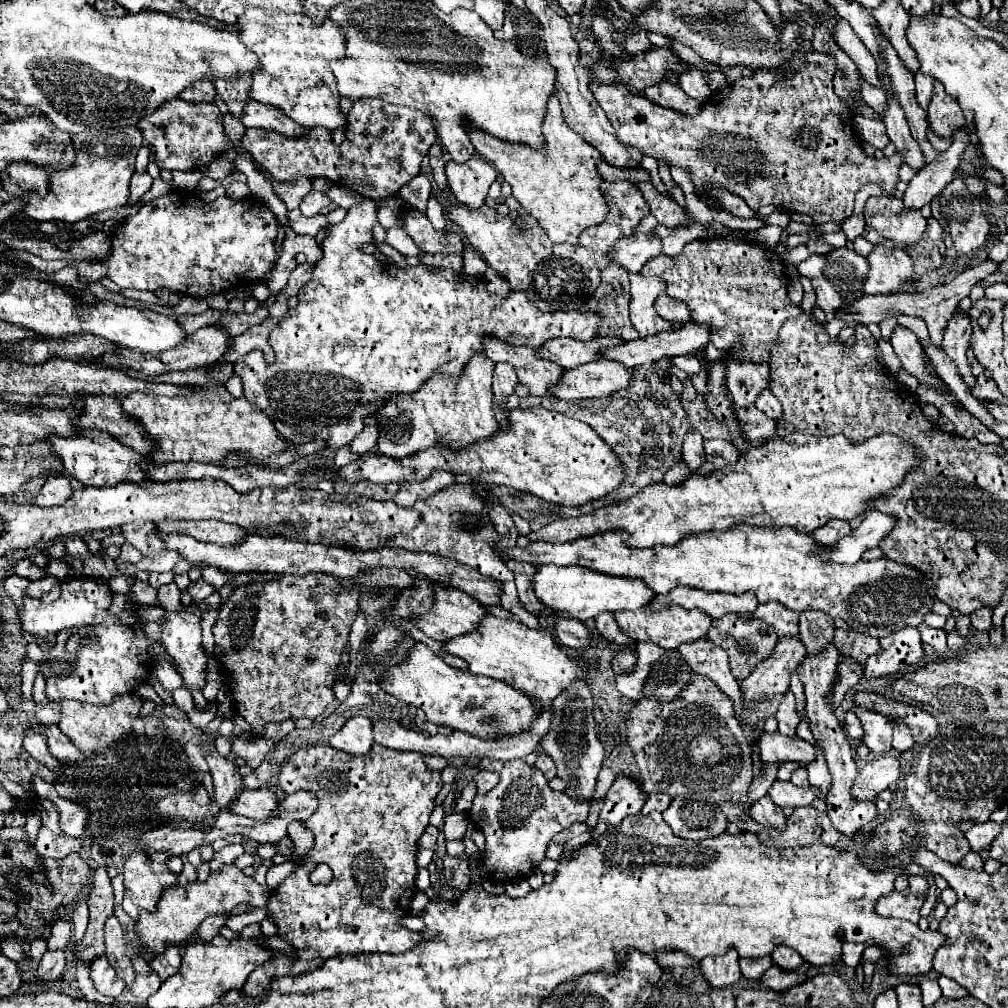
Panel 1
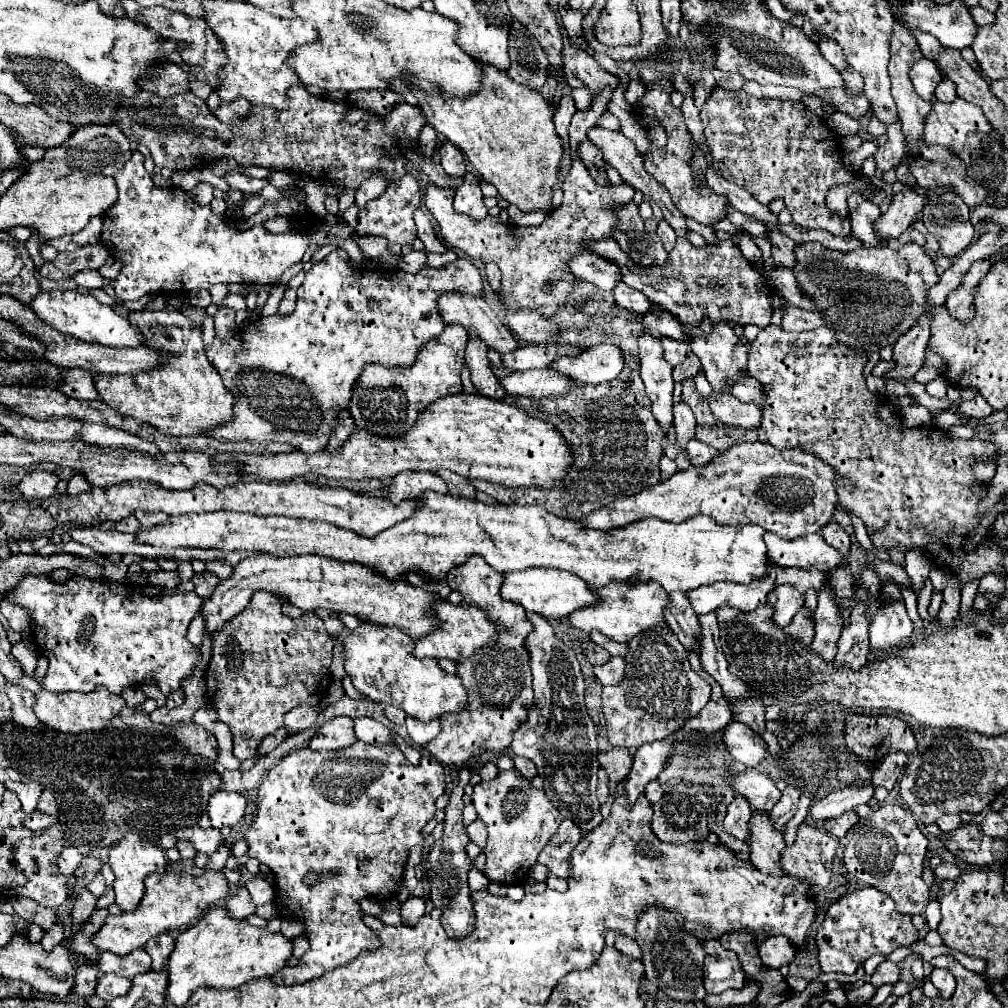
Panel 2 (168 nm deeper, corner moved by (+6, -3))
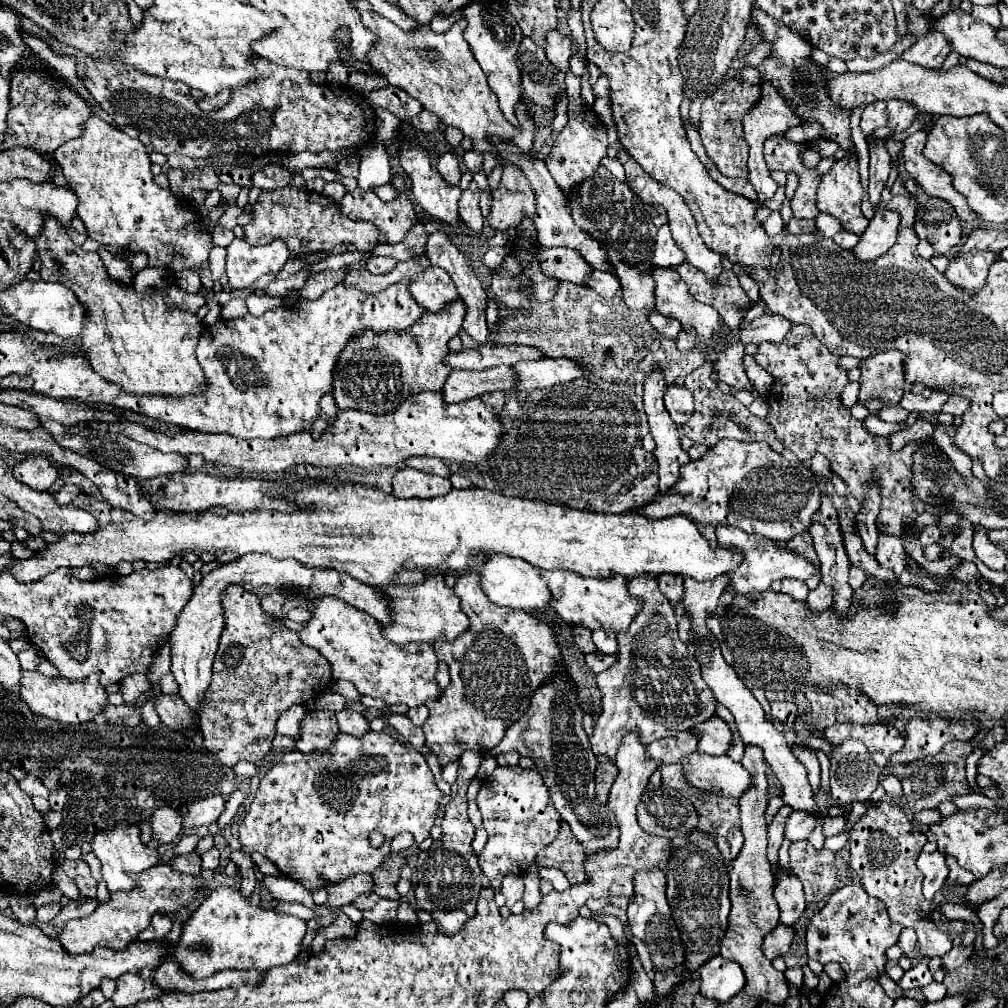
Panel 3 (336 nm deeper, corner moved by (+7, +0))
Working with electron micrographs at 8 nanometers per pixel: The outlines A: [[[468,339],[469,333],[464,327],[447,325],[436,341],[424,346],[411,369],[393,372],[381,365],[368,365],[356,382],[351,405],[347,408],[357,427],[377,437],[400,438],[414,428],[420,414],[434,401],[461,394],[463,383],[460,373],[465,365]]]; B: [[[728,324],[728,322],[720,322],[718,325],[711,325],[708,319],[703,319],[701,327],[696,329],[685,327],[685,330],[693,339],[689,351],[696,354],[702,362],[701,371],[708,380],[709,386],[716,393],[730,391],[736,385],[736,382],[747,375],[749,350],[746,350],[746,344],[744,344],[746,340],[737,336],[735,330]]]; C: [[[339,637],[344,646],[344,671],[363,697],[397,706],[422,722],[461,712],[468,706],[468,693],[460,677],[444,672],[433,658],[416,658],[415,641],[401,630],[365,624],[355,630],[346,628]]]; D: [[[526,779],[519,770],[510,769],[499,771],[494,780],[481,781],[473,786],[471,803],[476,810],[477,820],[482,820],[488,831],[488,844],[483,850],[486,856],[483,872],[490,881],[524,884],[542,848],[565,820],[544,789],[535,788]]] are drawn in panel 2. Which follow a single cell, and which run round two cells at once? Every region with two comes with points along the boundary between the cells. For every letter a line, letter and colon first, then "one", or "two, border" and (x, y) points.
A: one
B: one
C: one
D: one

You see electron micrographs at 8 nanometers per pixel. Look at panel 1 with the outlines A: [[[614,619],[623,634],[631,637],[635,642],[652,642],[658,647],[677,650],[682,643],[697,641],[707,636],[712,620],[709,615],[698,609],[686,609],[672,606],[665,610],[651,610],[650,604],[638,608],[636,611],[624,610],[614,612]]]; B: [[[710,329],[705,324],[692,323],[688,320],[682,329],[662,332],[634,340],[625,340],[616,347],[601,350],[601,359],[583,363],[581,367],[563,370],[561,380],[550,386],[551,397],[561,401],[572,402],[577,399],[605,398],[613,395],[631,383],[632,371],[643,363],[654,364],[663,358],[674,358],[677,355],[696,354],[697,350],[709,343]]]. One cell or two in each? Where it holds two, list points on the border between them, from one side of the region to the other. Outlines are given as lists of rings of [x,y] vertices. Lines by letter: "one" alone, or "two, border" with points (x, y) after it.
A: one
B: two, border (601, 358), (617, 360), (623, 366), (632, 370)

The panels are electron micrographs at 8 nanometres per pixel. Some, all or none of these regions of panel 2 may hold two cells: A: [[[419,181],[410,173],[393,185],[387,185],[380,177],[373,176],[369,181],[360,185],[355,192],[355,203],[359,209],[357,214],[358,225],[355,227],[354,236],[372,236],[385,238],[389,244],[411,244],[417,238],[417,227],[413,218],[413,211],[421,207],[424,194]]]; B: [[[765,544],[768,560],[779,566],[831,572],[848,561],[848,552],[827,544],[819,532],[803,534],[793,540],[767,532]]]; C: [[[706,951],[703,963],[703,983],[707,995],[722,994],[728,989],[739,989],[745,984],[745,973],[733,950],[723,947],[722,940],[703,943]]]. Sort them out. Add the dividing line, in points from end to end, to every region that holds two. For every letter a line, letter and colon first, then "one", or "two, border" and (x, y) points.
A: two, border (387, 185), (383, 192), (373, 197), (359, 210)
B: one
C: one

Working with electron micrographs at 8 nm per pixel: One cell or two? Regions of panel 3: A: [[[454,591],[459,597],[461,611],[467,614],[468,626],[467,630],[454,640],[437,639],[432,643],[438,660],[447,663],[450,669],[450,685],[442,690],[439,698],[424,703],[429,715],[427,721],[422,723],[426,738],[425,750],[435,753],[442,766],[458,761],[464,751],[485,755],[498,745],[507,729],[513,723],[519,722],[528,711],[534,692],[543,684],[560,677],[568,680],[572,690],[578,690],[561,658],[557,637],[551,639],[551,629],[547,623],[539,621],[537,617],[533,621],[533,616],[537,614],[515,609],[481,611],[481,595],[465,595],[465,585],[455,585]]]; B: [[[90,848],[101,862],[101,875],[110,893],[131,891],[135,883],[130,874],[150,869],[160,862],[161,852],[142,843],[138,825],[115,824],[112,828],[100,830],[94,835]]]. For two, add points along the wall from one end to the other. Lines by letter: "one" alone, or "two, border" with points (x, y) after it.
A: one
B: one

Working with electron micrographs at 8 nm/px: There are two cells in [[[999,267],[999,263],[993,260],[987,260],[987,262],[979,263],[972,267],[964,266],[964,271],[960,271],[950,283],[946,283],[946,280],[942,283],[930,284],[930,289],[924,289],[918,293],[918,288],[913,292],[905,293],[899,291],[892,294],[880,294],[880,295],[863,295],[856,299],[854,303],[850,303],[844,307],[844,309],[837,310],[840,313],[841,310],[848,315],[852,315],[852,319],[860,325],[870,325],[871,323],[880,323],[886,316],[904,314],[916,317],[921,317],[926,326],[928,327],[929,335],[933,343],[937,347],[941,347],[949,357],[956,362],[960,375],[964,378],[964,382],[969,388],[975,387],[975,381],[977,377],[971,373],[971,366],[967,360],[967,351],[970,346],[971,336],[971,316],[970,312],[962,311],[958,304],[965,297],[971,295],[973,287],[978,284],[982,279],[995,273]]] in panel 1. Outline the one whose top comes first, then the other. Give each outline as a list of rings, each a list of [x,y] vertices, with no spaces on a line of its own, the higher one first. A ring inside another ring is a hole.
[[[987,260],[987,262],[979,263],[972,267],[964,266],[964,271],[960,271],[950,283],[946,283],[946,280],[942,283],[930,284],[930,289],[924,289],[918,293],[918,288],[914,289],[913,292],[905,293],[899,291],[898,293],[892,294],[880,294],[880,295],[863,295],[856,299],[854,303],[850,303],[844,307],[844,309],[837,310],[840,313],[841,310],[848,315],[852,315],[852,319],[860,325],[870,325],[871,323],[880,323],[886,316],[904,314],[916,317],[921,317],[926,326],[928,327],[929,335],[933,343],[937,347],[941,347],[942,339],[948,325],[948,321],[954,314],[955,307],[958,306],[960,301],[965,297],[971,295],[973,287],[978,284],[982,279],[995,273],[999,267],[999,263],[993,260]]]
[[[959,306],[955,307],[954,314],[948,321],[941,349],[956,362],[964,382],[969,388],[973,389],[977,377],[971,373],[971,366],[967,360],[972,327],[970,314],[970,312],[962,311]]]

